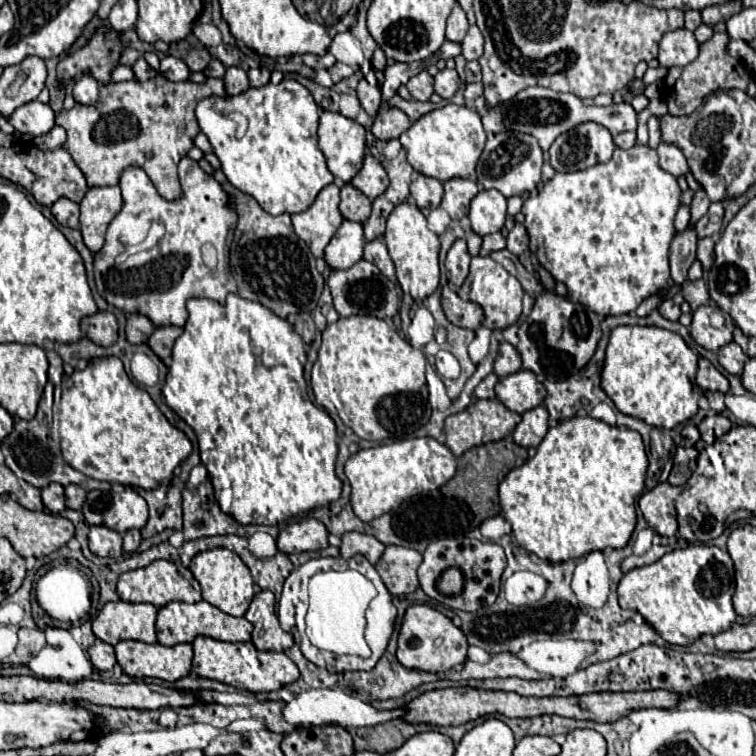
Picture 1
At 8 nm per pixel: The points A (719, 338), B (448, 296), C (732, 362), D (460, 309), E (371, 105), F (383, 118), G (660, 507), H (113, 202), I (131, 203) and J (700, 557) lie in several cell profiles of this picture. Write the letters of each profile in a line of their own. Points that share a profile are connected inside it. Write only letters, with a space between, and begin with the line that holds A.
A
B D
C
E
F
G
H
I
J

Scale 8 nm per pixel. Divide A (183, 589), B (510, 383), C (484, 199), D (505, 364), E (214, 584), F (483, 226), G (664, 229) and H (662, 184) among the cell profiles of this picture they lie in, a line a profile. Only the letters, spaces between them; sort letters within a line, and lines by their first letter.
A
B
C F
D
E
G H

